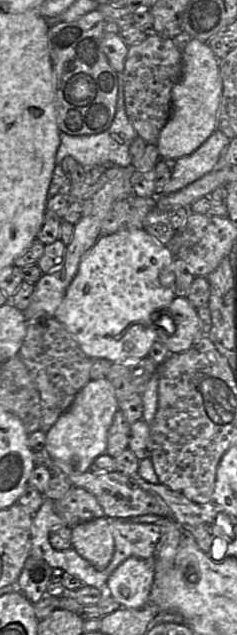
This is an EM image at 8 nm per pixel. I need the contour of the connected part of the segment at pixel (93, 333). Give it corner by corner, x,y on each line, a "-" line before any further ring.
125,229
109,235
101,235
93,247
83,256
80,261
76,276
69,285
64,300
57,311
56,317
65,329
78,343
83,353
90,359
106,359
111,363
134,362
148,356
152,344
157,341
155,325
151,320
151,315
159,308
168,306
174,299
175,273
173,271
174,255
168,245
157,242
144,229

